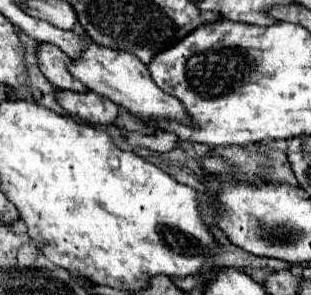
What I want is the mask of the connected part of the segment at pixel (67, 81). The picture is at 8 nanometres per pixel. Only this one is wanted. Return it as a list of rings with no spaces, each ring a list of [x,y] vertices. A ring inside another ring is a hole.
[[[40,44],[38,60],[40,60],[42,74],[48,78],[48,82],[52,86],[56,86],[60,90],[78,92],[78,94],[88,92],[88,88],[70,74],[68,66],[72,60],[68,60],[68,56],[64,56],[64,52],[60,52],[60,48],[56,48],[52,44]]]

